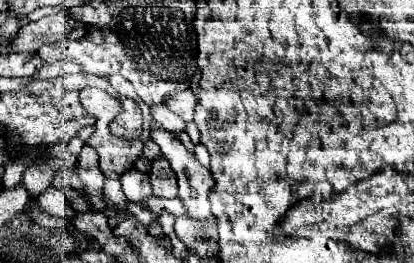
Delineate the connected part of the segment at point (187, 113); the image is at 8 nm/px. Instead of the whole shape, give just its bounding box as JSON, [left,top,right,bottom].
[167,89,197,123]

